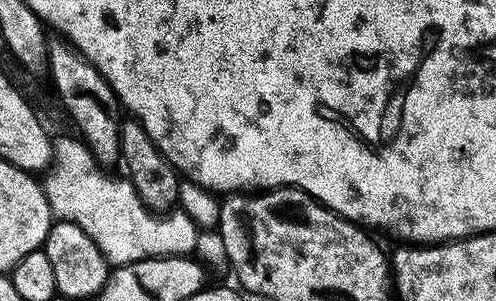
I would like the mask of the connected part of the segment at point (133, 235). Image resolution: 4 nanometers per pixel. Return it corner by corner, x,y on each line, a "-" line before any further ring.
80,138
56,140
55,162
43,175
45,196
54,216
79,225
111,265
134,263
146,257
188,256
194,252
199,228
184,211
177,209
160,217
141,204
128,178
111,179
103,174

